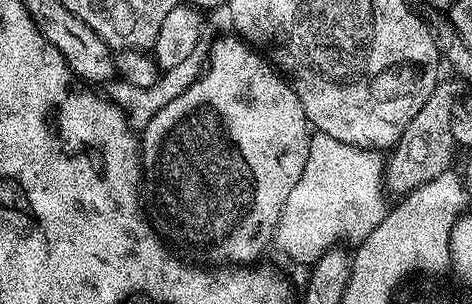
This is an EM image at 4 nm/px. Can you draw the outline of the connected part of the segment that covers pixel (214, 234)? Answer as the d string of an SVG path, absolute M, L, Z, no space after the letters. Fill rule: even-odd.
M238 35L223 36L212 45L209 54L209 63L199 79L193 81L189 90L177 94L153 122L149 122L147 128L141 132L141 199L145 205L145 211L153 221L156 229L168 241L176 240L179 244L188 244L191 248L203 248L208 256L208 261L222 262L224 265L245 266L266 250L267 244L272 243L275 235L275 221L281 218L281 210L285 198L289 196L289 190L297 186L299 169L307 157L307 141L309 139L309 125L305 110L299 107L299 96L291 91L290 84L286 83L282 76L273 71L272 65L254 48L240 40Z

